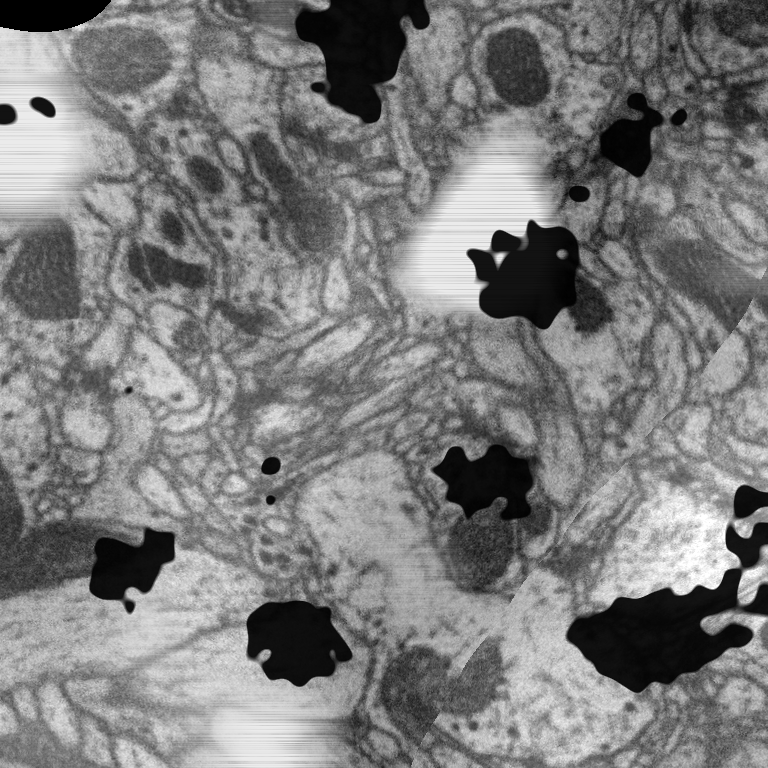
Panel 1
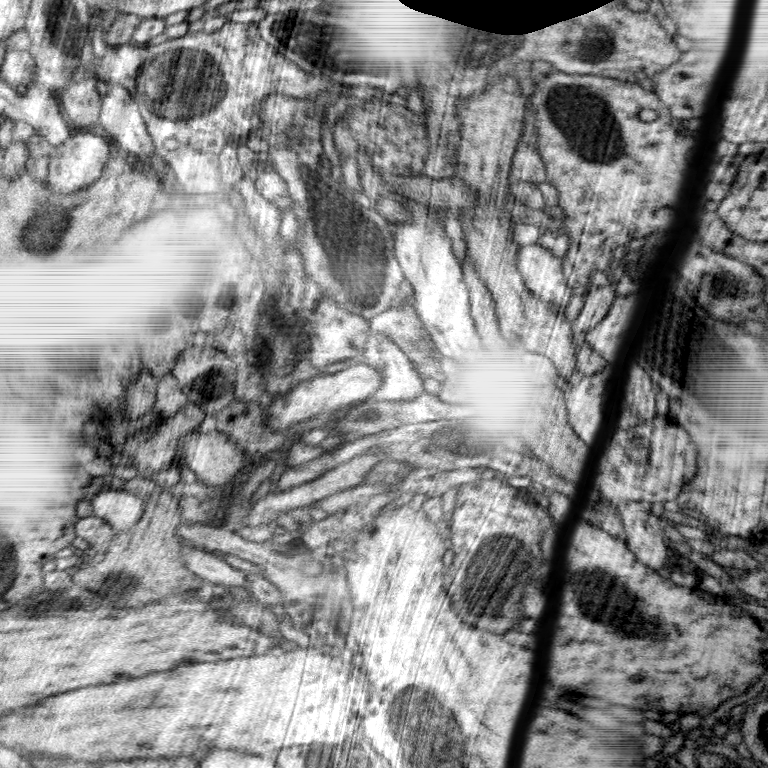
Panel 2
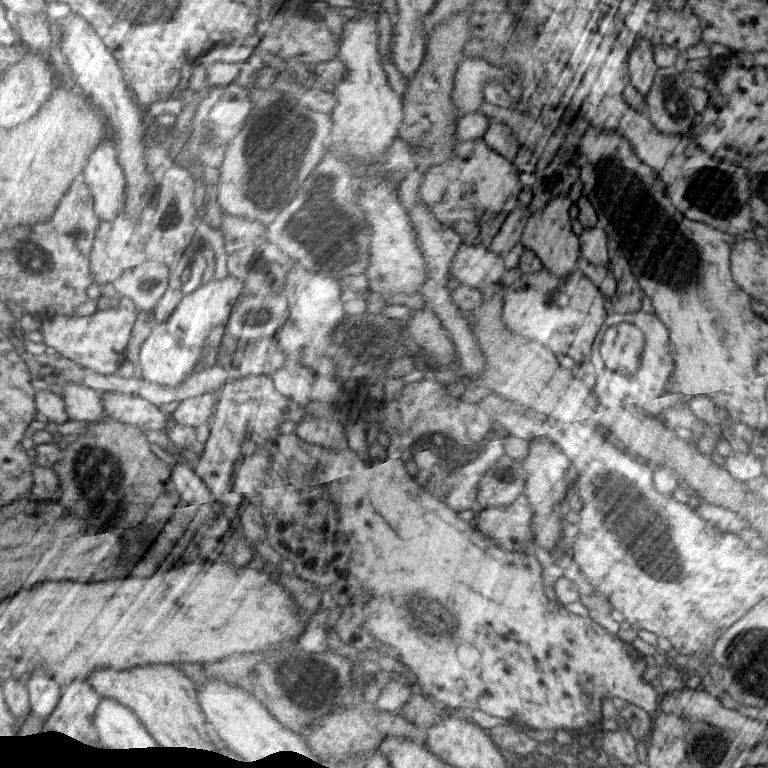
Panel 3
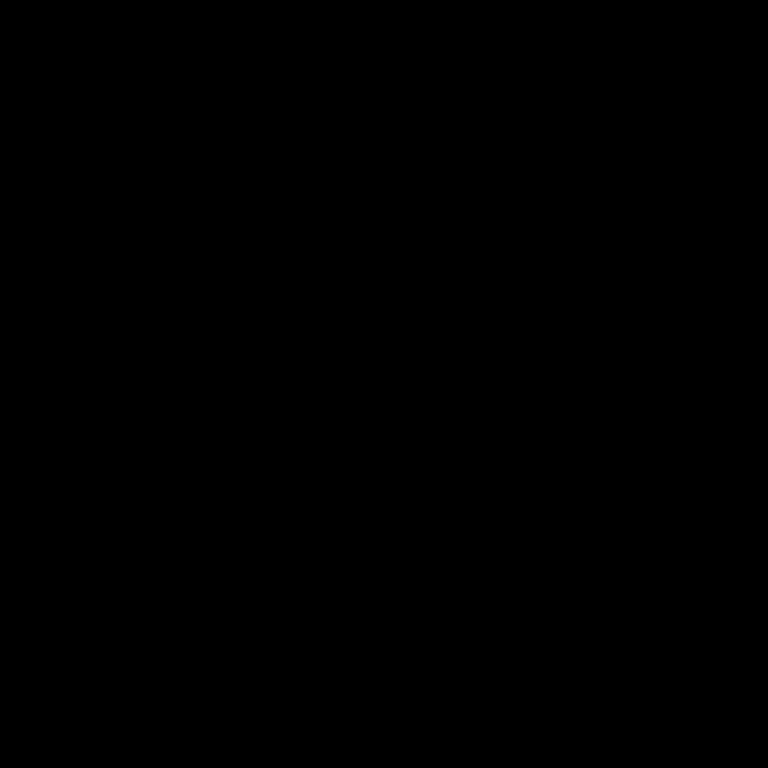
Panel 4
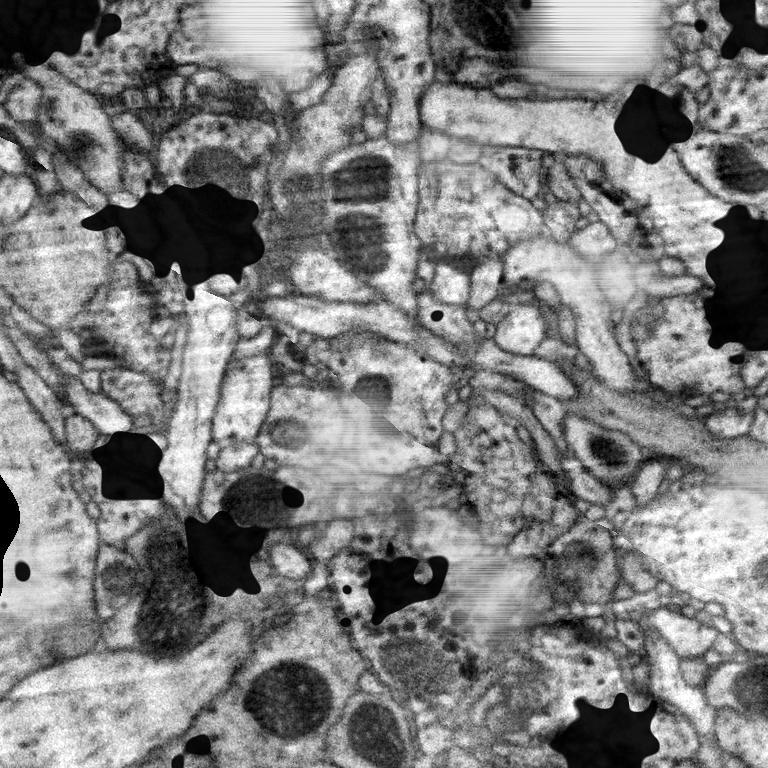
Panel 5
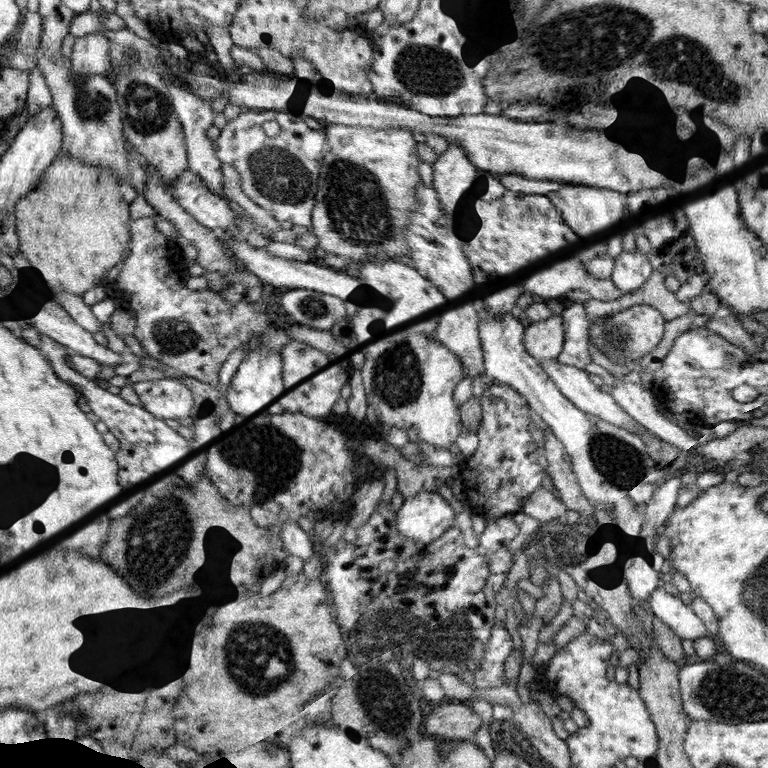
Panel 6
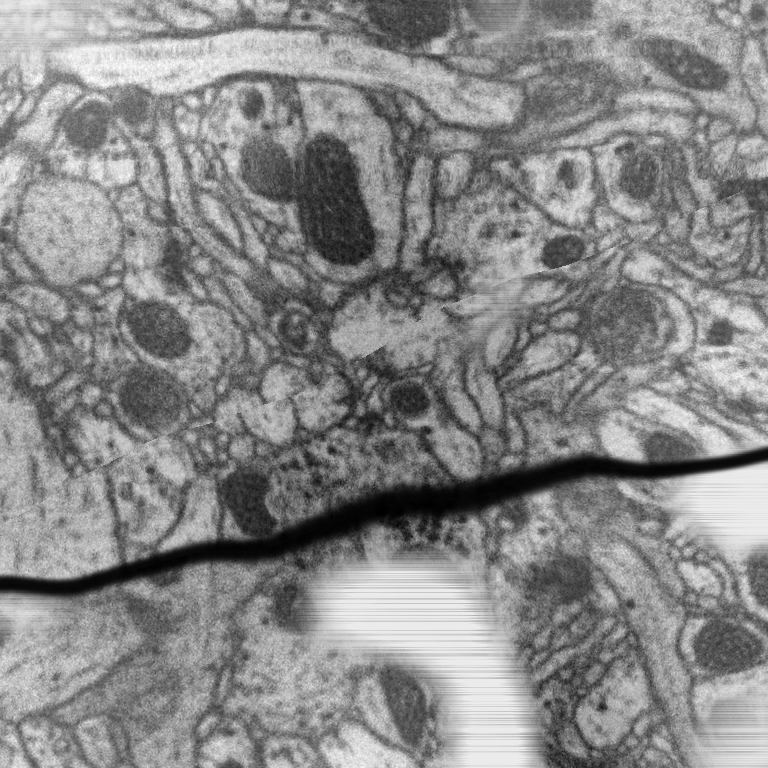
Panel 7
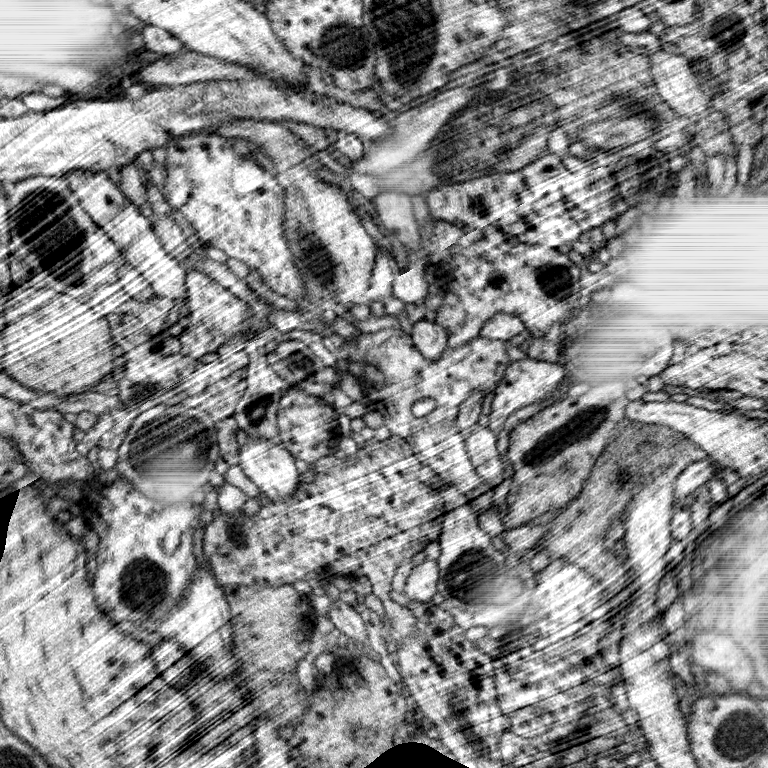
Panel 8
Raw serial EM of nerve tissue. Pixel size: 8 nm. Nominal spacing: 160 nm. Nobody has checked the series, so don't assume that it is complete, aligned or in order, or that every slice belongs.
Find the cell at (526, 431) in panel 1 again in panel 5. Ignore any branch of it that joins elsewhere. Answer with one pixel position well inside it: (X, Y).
(731, 544)

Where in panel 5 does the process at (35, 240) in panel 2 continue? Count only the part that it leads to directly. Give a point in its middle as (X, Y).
(52, 263)

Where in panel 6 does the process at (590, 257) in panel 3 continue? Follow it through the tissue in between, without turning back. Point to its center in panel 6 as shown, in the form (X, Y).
(627, 337)

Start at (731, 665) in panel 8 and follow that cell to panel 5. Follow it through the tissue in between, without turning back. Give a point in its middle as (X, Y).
(690, 638)

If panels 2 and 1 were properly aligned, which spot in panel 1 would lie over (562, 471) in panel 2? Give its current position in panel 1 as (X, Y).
(540, 410)

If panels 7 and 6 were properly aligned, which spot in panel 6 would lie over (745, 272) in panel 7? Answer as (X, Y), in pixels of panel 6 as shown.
(730, 305)

